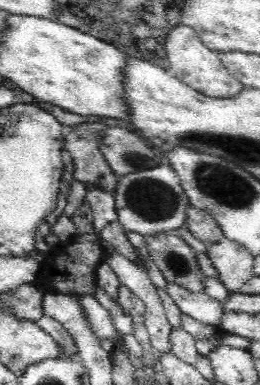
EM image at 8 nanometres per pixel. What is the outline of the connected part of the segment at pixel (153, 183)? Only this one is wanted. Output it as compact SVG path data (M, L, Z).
M159 165L149 170L134 172L119 178L115 193L119 222L128 233L152 235L185 226L191 203L182 188L178 174L171 165Z

